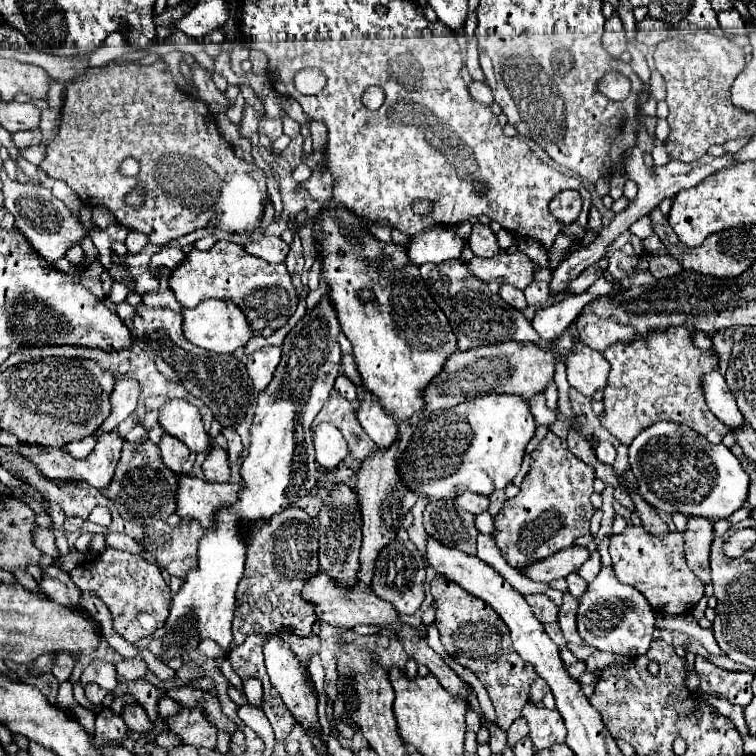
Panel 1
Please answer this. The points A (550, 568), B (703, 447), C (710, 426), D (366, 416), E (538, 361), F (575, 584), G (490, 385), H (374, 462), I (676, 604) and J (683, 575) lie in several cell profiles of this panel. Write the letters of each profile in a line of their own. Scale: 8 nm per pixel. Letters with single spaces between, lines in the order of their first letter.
A
B
C
D
E G
F
H
I J

